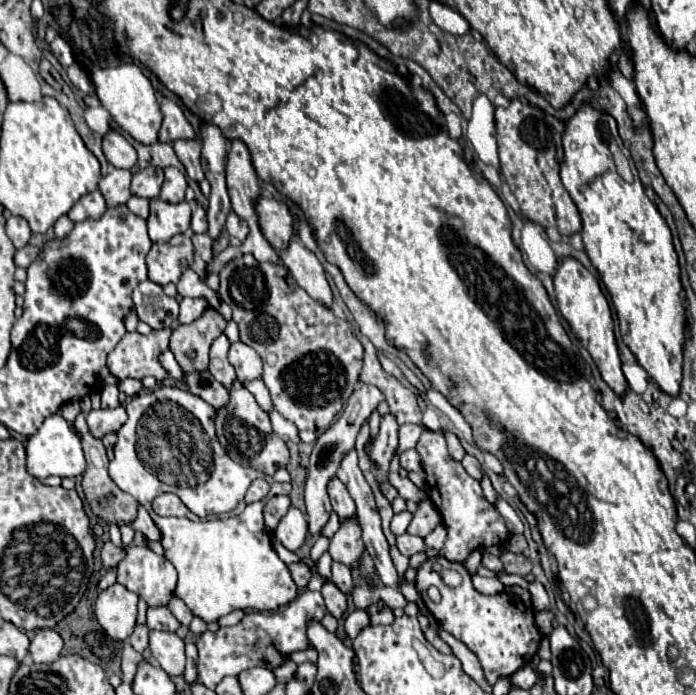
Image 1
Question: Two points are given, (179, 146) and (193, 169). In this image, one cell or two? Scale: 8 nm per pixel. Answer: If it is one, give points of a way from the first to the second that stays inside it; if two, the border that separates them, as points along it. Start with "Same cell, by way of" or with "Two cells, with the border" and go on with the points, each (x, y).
Same cell, by way of (185, 158)

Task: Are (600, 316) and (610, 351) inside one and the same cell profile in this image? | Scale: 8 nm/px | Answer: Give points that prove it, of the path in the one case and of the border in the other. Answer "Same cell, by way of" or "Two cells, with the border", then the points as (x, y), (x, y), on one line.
Same cell, by way of (604, 344), (610, 350)

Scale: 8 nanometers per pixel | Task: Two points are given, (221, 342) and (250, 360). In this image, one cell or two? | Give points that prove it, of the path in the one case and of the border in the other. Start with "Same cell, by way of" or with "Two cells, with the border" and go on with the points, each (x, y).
Two cells, with the border (231, 343), (229, 348), (228, 359), (230, 360), (232, 367), (236, 370), (237, 380)

